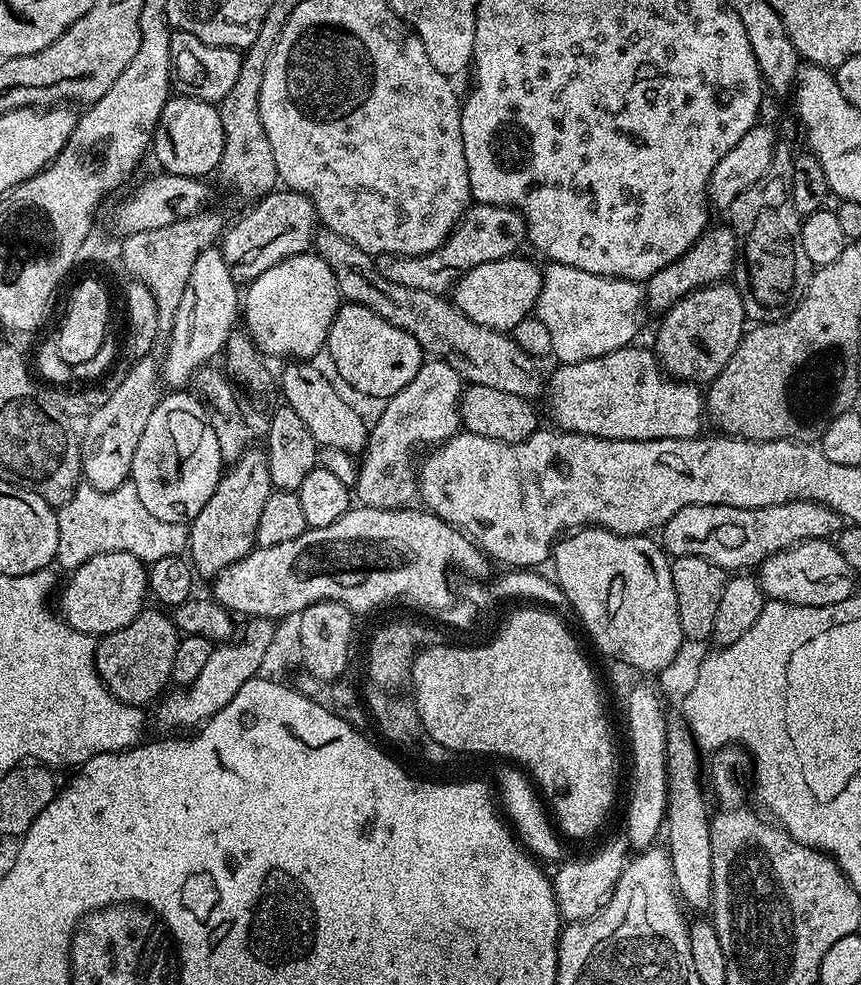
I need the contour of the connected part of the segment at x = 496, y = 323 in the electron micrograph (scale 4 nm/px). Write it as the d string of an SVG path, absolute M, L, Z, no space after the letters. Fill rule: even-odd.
M513 254L501 260L482 262L456 281L450 292L450 299L456 308L478 322L478 326L493 328L496 332L511 333L522 318L533 315L536 299L540 293L541 269L532 260L523 260L520 254Z

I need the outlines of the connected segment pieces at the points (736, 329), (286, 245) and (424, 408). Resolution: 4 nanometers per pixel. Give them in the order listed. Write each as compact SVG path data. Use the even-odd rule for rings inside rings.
M721 282L705 284L703 288L695 288L680 301L659 317L660 329L656 332L654 351L661 368L674 380L686 380L697 386L707 385L715 380L717 374L730 362L734 350L738 350L740 340L746 331L746 317L740 291L735 283Z
M273 190L249 208L252 209L233 228L231 225L223 233L218 244L226 266L237 282L254 281L258 274L270 270L270 266L278 266L278 262L291 256L305 255L313 247L318 231L316 210L300 192Z
M438 358L425 359L423 366L398 394L389 396L376 425L371 425L368 446L354 481L354 496L369 508L407 508L418 496L418 468L412 452L419 444L435 446L461 431L459 374Z

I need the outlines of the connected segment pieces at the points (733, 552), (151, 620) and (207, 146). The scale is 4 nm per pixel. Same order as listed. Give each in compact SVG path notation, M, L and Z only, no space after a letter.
M791 500L788 504L775 504L765 508L735 508L734 506L686 506L674 514L663 526L662 547L669 557L704 556L725 570L752 570L766 558L792 548L803 540L827 540L841 531L842 518L833 508L817 504L815 500Z
M139 612L134 622L122 626L122 630L114 630L97 643L96 669L100 680L110 690L110 694L123 704L148 706L152 699L151 704L169 687L174 654L182 636L176 631L176 623L171 615L160 612Z
M173 95L166 102L158 118L158 126L152 135L151 155L161 164L163 171L170 176L207 177L207 172L215 173L220 166L224 135L222 118L216 104L196 100L193 96Z

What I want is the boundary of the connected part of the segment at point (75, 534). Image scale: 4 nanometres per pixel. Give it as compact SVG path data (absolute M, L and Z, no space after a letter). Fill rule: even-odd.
M129 480L114 491L102 492L82 484L77 488L74 498L57 511L58 522L58 550L56 551L55 563L64 567L64 570L77 568L82 562L89 561L102 553L122 552L134 554L146 564L161 558L181 555L188 544L188 527L184 524L162 522L155 518L150 510L142 503L138 496L137 487Z

